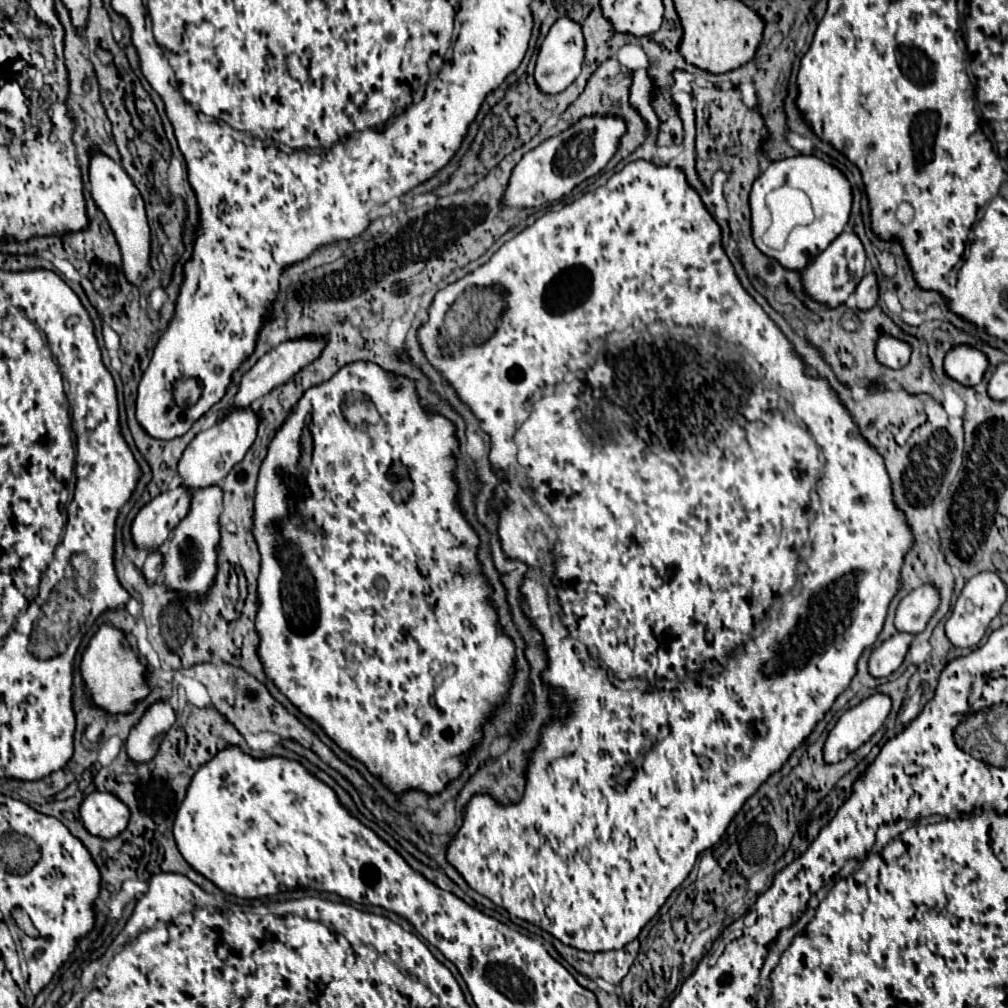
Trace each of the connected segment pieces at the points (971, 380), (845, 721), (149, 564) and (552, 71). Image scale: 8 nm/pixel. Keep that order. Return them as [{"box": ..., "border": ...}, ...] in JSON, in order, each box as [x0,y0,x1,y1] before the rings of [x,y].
[{"box":[944,344,988,386],"border":[[[970,344],[954,346],[944,360],[946,374],[964,386],[976,386],[984,378],[986,368],[988,368],[986,354]]]},{"box":[824,692,892,764],"border":[[[876,692],[854,708],[846,710],[824,744],[824,760],[828,764],[844,760],[850,752],[866,744],[880,730],[892,708],[890,696]]]},{"box":[142,550,164,582],"border":[[[152,550],[142,566],[142,572],[146,576],[148,582],[154,582],[158,578],[158,574],[162,572],[162,566],[164,566],[164,552],[162,550]]]},{"box":[534,16,584,94],"border":[[[568,16],[558,18],[552,24],[552,28],[550,28],[548,36],[544,38],[540,52],[538,52],[536,70],[534,70],[534,80],[536,80],[538,88],[548,94],[556,94],[556,92],[566,90],[578,78],[582,64],[584,64],[584,34],[582,34],[580,24],[576,24]]]}]

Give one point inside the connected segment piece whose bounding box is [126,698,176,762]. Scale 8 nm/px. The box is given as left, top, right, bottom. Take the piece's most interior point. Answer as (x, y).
(143, 740)

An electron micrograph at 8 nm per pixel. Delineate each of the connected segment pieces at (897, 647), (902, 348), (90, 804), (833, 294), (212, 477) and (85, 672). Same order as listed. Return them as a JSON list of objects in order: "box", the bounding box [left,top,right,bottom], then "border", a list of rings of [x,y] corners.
[{"box":[870,632,914,678],"border":[[[896,632],[892,638],[882,642],[870,656],[870,674],[880,678],[896,672],[902,666],[912,640],[914,640],[912,634]]]},{"box":[876,336,912,368],"border":[[[882,336],[878,340],[876,358],[880,364],[888,368],[902,368],[904,364],[908,364],[910,354],[912,354],[912,346],[896,336]]]},{"box":[80,792,130,838],"border":[[[92,792],[80,806],[80,818],[90,834],[100,838],[114,838],[126,828],[130,810],[116,794]]]},{"box":[802,232,868,308],"border":[[[842,232],[820,256],[816,256],[816,260],[812,260],[810,266],[802,270],[804,290],[810,294],[810,298],[824,302],[832,308],[844,304],[866,274],[866,260],[868,256],[860,238],[854,232]]]},{"box":[178,406,260,490],"border":[[[248,406],[230,410],[228,416],[224,416],[224,420],[220,420],[216,426],[198,432],[184,450],[178,464],[178,474],[184,478],[184,486],[198,490],[222,482],[222,478],[244,458],[248,448],[254,444],[256,424],[260,424],[260,416],[256,416],[256,412],[252,412],[252,408]]]},{"box":[80,626,148,714],"border":[[[100,626],[100,630],[90,638],[90,644],[82,656],[80,670],[92,702],[112,714],[132,712],[134,704],[148,694],[144,666],[138,662],[138,656],[128,646],[124,646],[122,634],[112,626]]]}]

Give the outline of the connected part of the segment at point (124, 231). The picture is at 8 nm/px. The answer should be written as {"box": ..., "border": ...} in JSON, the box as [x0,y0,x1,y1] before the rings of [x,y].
{"box":[90,148,150,282],"border":[[[92,148],[92,160],[90,160],[90,186],[92,186],[92,198],[96,206],[104,212],[116,242],[122,252],[122,264],[124,272],[130,282],[140,282],[142,278],[148,276],[150,266],[148,266],[148,254],[150,254],[150,228],[146,222],[146,212],[144,212],[144,200],[126,174],[126,170],[116,164],[110,156],[104,156],[104,152],[96,152]]]}

